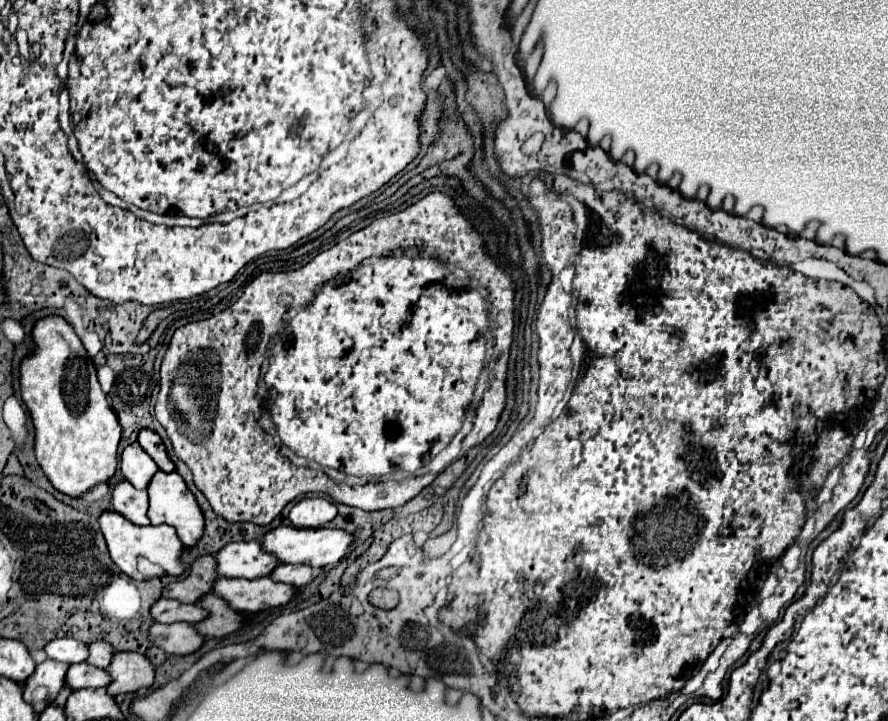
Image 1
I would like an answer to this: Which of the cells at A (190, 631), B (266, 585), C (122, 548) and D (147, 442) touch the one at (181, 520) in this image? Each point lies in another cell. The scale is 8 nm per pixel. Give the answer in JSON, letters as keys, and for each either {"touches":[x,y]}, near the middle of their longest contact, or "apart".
{"A":"apart","B":"apart","C":{"touches":[173,528]},"D":{"touches":[166,472]}}

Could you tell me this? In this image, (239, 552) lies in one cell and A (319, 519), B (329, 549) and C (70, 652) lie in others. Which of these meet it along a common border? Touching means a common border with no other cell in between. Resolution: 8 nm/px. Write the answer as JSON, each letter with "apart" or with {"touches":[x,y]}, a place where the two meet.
{"A":"apart","B":{"touches":[270,552]},"C":"apart"}

